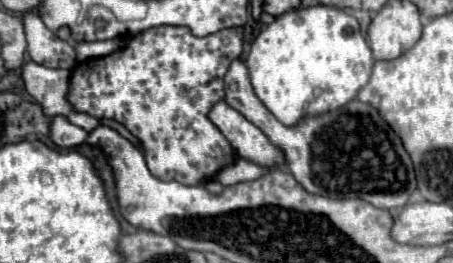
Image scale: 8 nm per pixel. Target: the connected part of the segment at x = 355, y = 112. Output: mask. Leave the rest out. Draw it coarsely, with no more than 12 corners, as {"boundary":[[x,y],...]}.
{"boundary":[[246,65],[224,101],[268,135],[308,193],[404,207],[412,161],[354,99],[284,127]]}

